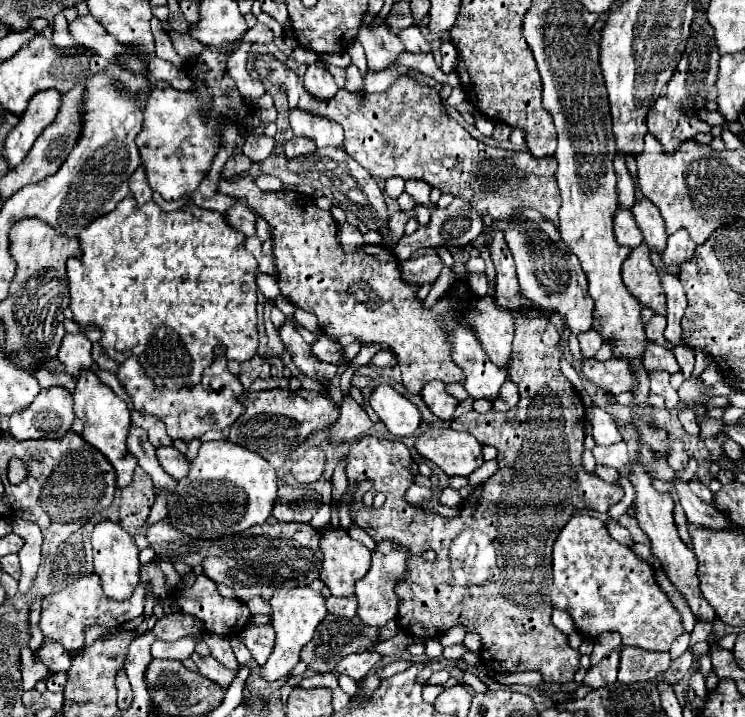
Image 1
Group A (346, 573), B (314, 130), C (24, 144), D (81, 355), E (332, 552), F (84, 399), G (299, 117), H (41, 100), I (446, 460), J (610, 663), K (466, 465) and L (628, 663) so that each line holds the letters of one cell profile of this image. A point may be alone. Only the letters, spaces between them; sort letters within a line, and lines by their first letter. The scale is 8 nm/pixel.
A E
B G
C H
D
F
I K
J
L

